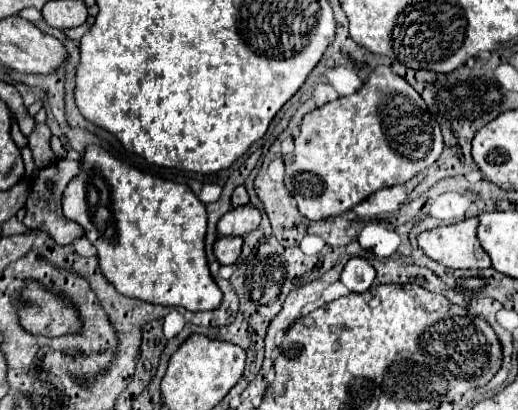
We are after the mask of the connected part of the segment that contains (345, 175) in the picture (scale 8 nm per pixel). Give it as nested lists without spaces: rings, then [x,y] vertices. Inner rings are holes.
[[[380,65],[368,75],[366,83],[356,93],[328,101],[304,115],[300,133],[294,137],[294,151],[284,157],[284,183],[296,199],[300,213],[318,221],[352,209],[382,187],[406,183],[422,169],[430,167],[440,157],[442,149],[444,141],[440,125],[430,115],[424,99],[406,79],[396,75],[390,67]]]

